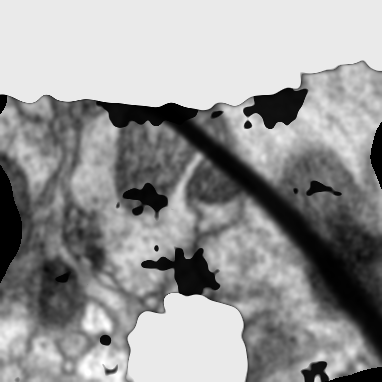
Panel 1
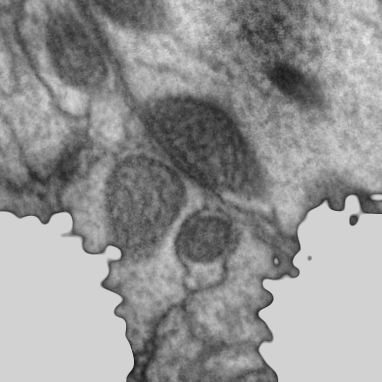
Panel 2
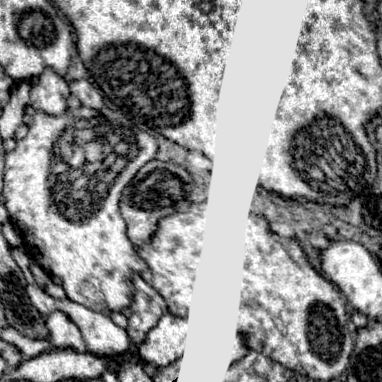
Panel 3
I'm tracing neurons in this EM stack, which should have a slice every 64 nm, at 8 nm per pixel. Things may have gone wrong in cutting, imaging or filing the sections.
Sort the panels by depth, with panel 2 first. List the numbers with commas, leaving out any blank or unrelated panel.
2, 1, 3

